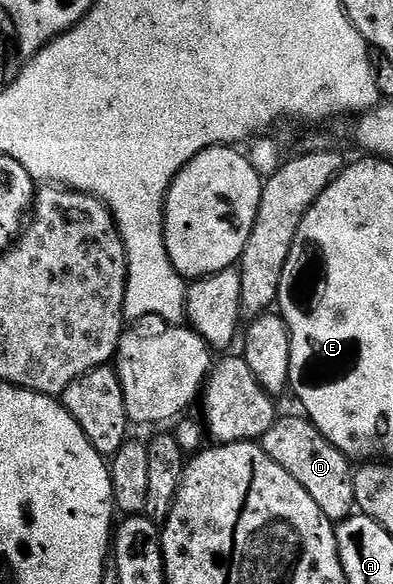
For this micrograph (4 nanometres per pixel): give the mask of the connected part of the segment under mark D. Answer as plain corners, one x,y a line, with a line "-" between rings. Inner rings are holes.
278,417
270,430
259,439
259,445
319,504
323,516
327,516
334,524
349,517
355,510
355,488
353,487
354,467
343,452
325,439
319,428
314,426
308,417
-
350,465
350,466
349,466

